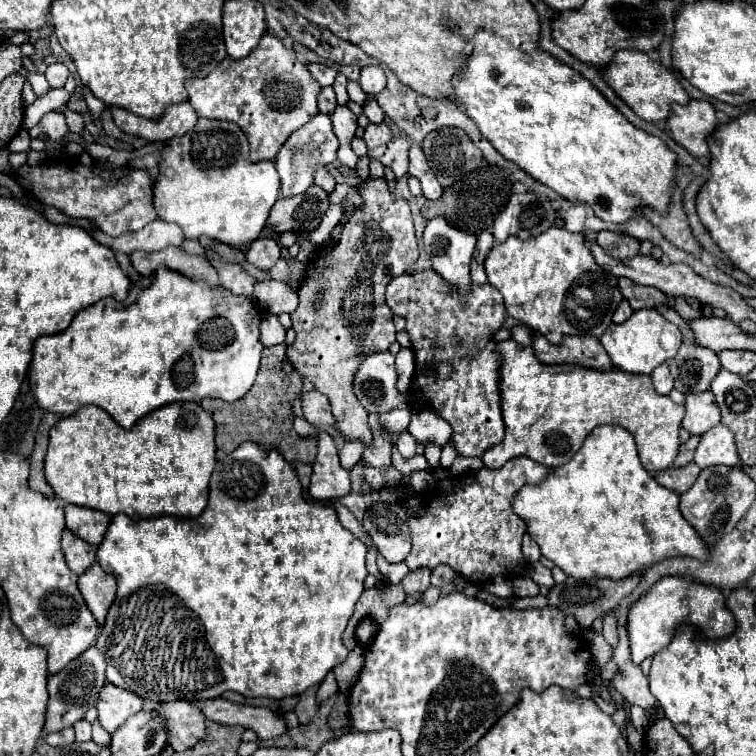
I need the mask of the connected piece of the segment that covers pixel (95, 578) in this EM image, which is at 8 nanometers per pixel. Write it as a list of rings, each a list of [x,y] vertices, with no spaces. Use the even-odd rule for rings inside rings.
[[[93,563],[83,575],[79,575],[79,591],[89,607],[89,611],[95,615],[95,619],[103,625],[107,609],[111,607],[115,599],[115,577],[105,573],[99,563]]]

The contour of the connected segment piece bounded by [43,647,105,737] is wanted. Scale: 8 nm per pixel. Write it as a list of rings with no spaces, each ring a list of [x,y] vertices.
[[[89,647],[79,659],[71,661],[59,675],[49,677],[49,681],[47,681],[49,705],[47,705],[47,713],[45,713],[43,737],[49,733],[63,731],[65,727],[71,727],[77,721],[81,721],[85,717],[87,709],[91,709],[95,705],[95,701],[99,699],[99,691],[103,689],[103,685],[105,685],[105,659],[95,647]]]

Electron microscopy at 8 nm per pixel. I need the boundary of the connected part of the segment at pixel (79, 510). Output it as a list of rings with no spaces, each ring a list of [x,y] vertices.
[[[65,505],[65,521],[67,521],[67,529],[71,529],[73,535],[79,535],[79,539],[91,545],[99,545],[103,541],[111,517],[95,509]]]

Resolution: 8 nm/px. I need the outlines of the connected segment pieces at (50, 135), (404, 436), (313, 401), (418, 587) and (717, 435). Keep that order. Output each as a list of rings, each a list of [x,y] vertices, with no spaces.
[[[57,111],[43,115],[43,119],[41,119],[41,123],[37,127],[39,127],[39,133],[45,139],[51,139],[51,141],[59,141],[67,133],[65,117],[63,117],[63,113],[57,113]]]
[[[403,431],[397,439],[397,449],[405,459],[411,459],[415,455],[415,445],[417,445],[417,441],[409,435],[409,431]]]
[[[319,391],[303,393],[303,417],[315,427],[335,429],[335,417],[331,415],[329,399]]]
[[[421,567],[415,571],[409,571],[409,575],[401,581],[401,587],[405,589],[405,595],[415,595],[415,593],[423,593],[429,587],[429,575],[431,571]]]
[[[721,423],[703,433],[695,451],[695,463],[701,469],[711,465],[739,465],[741,459],[733,441],[733,433]]]

